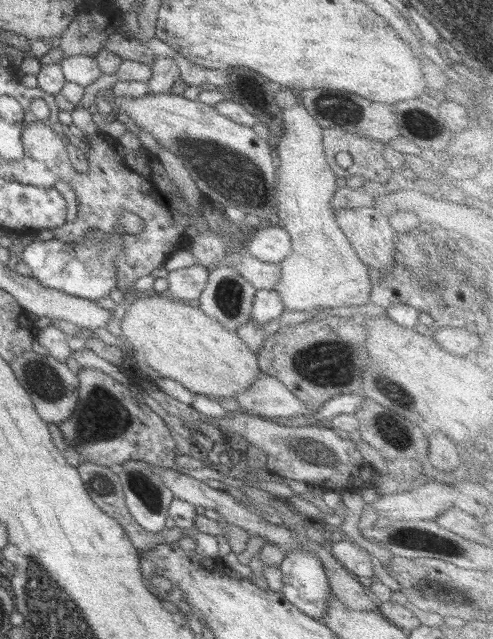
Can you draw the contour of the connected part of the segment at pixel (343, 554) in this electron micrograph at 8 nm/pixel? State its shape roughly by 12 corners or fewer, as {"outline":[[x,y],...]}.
{"outline":[[342,539],[324,545],[355,577],[374,574],[368,553]]}

